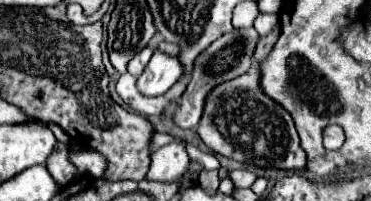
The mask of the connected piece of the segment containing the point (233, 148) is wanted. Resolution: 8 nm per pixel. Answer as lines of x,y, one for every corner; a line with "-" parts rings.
277,24
269,34
259,38
251,70
227,84
217,86
209,94
197,132
209,150
231,160
247,162
259,168
301,170
305,166
305,152
299,146
299,134
293,118
259,88
259,64
267,58
279,36
281,26

